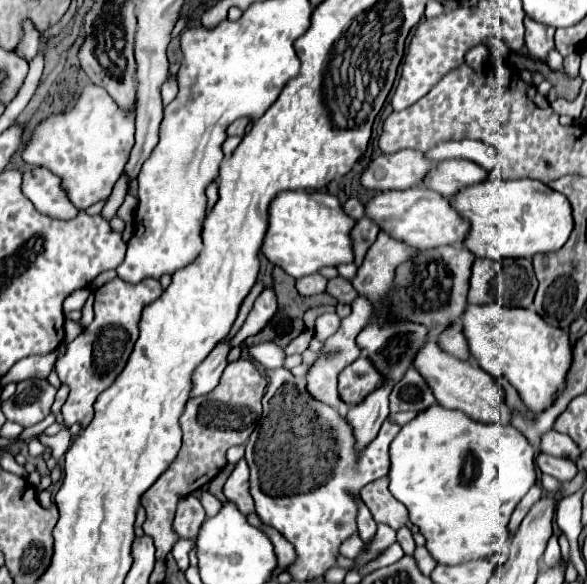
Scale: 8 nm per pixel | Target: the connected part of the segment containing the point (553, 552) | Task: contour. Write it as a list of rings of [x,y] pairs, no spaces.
[[[552,535],[543,554],[543,562],[548,567],[555,567],[559,565],[559,563],[557,563],[559,558],[561,558],[561,550],[558,538],[555,535]]]

